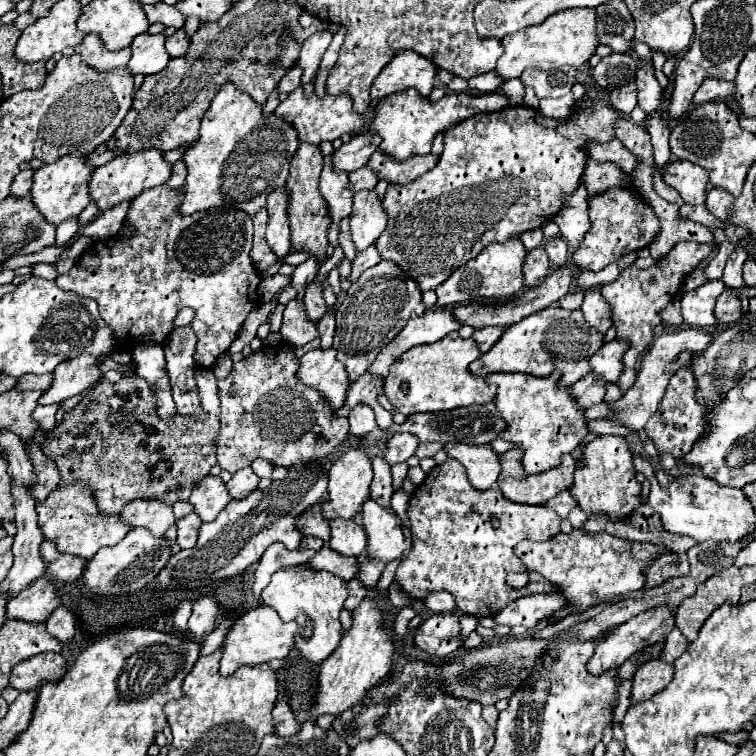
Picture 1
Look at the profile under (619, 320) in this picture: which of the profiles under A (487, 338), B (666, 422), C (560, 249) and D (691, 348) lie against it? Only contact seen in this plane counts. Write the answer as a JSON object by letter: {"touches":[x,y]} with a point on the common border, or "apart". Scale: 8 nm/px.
{"A":"apart","B":"apart","C":"apart","D":{"touches":[645,351]}}

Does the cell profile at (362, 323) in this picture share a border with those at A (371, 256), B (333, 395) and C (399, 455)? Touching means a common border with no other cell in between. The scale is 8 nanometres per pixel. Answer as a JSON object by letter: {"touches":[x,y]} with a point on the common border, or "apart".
{"A":{"touches":[366,270]},"B":{"touches":[342,363]},"C":"apart"}

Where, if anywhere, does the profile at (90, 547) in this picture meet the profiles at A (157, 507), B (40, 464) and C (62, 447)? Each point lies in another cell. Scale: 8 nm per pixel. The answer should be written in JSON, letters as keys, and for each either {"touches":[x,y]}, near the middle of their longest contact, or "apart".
{"A":{"touches":[125,522]},"B":{"touches":[50,492]},"C":{"touches":[94,496]}}

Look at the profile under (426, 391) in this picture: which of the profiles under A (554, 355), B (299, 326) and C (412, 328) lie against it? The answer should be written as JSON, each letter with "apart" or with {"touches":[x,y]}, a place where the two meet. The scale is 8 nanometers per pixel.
{"A":{"touches":[470,370]},"B":"apart","C":{"touches":[417,345]}}

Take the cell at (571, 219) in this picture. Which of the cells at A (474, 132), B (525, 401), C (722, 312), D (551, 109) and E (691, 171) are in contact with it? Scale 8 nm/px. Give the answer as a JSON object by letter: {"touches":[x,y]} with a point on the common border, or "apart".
{"A":{"touches":[564,199]},"B":"apart","C":"apart","D":"apart","E":"apart"}

